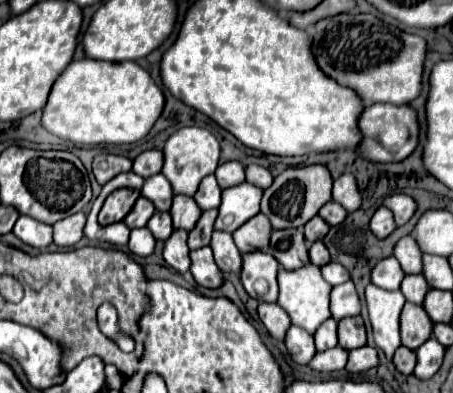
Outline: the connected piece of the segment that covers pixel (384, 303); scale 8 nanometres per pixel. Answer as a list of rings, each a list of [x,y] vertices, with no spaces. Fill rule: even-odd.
[[[369,284],[365,290],[365,300],[369,306],[369,318],[373,326],[373,338],[379,350],[385,352],[387,358],[393,358],[399,344],[399,316],[403,304],[407,302],[403,292],[383,290],[375,284]]]

